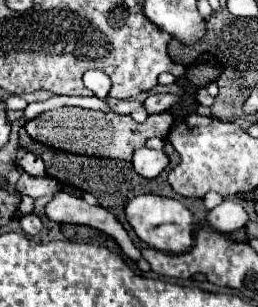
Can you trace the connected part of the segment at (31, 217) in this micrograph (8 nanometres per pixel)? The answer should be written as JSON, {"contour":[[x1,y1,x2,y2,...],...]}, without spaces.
{"contour":[[28,214,28,216,22,216,20,218,20,226,26,234,30,236,36,236,40,230,42,230,42,220,36,216,36,214]]}

